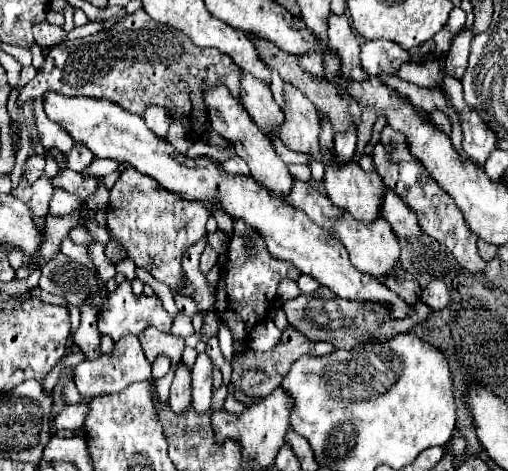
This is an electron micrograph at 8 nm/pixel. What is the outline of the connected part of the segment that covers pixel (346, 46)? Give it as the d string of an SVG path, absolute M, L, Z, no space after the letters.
M329 16L329 44L341 54L343 76L363 82L367 74L361 70L359 64L359 42L347 22L347 16Z

